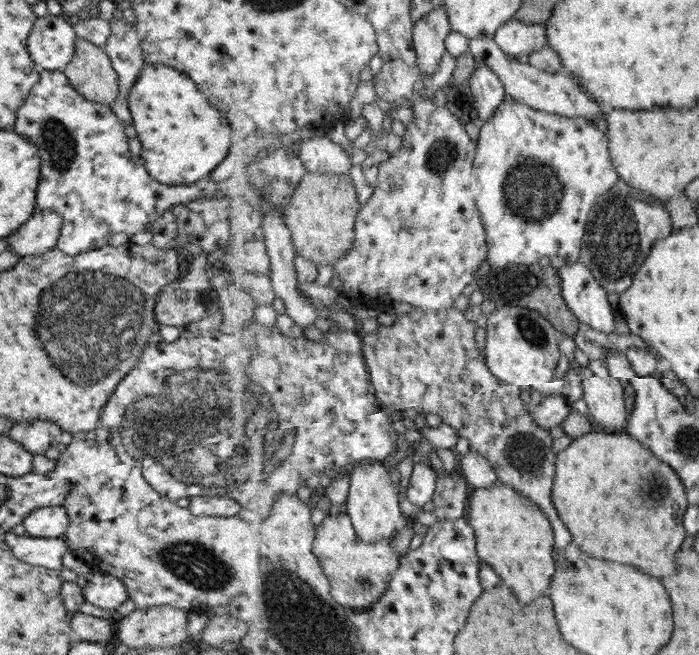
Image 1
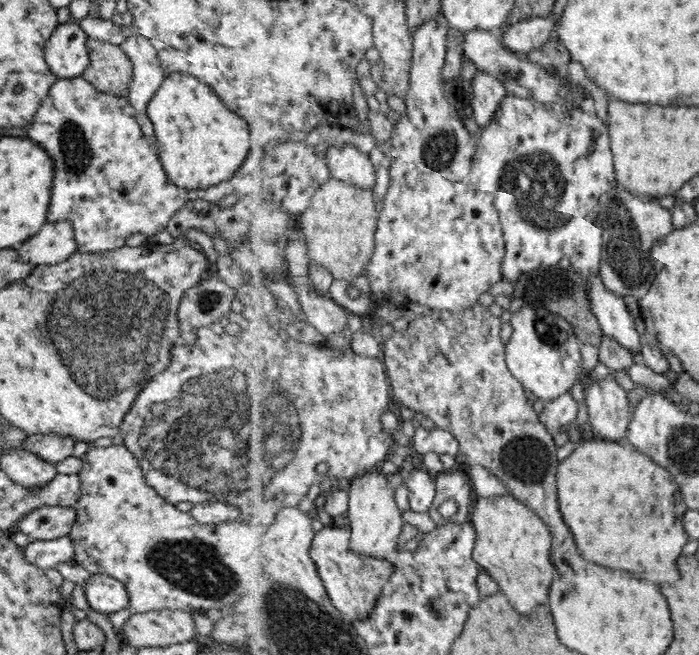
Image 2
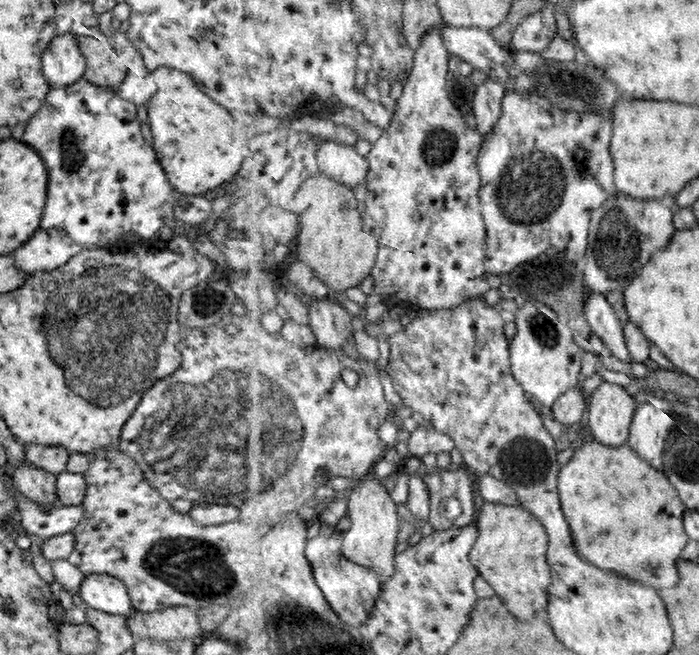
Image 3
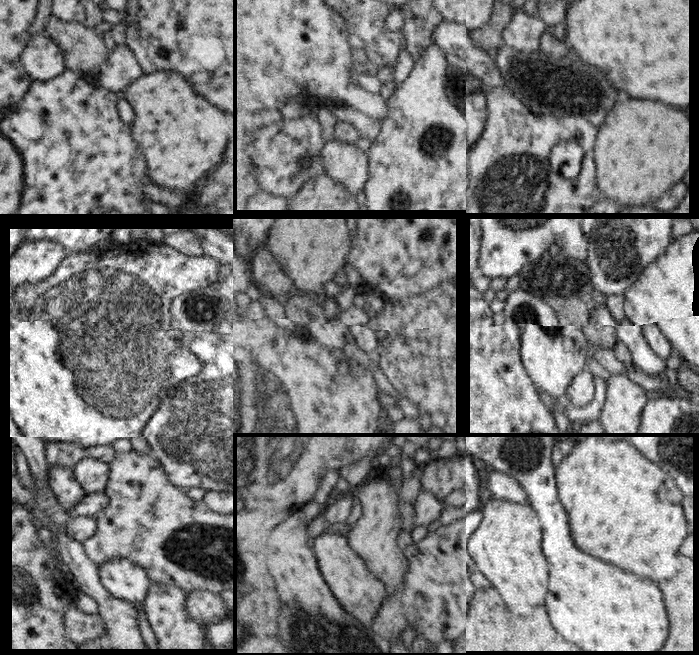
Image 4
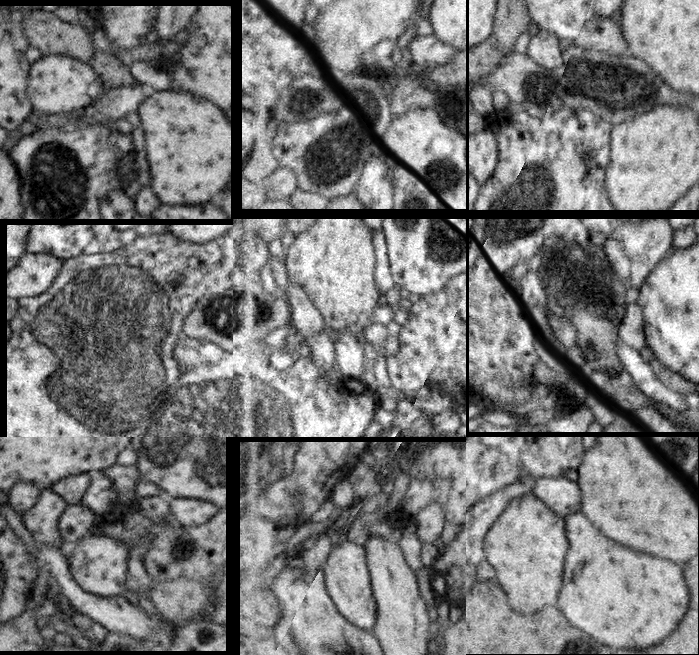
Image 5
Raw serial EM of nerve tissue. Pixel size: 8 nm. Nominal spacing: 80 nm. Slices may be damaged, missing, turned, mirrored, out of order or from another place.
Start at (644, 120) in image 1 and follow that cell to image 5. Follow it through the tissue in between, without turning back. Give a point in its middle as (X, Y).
(658, 158)

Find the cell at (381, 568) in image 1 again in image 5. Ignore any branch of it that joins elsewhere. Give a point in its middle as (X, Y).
(346, 569)

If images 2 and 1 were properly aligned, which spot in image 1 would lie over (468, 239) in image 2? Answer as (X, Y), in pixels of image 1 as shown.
(450, 236)

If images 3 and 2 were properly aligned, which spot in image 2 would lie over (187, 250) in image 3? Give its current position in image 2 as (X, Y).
(188, 249)

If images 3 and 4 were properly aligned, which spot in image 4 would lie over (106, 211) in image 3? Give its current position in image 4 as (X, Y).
(86, 201)

